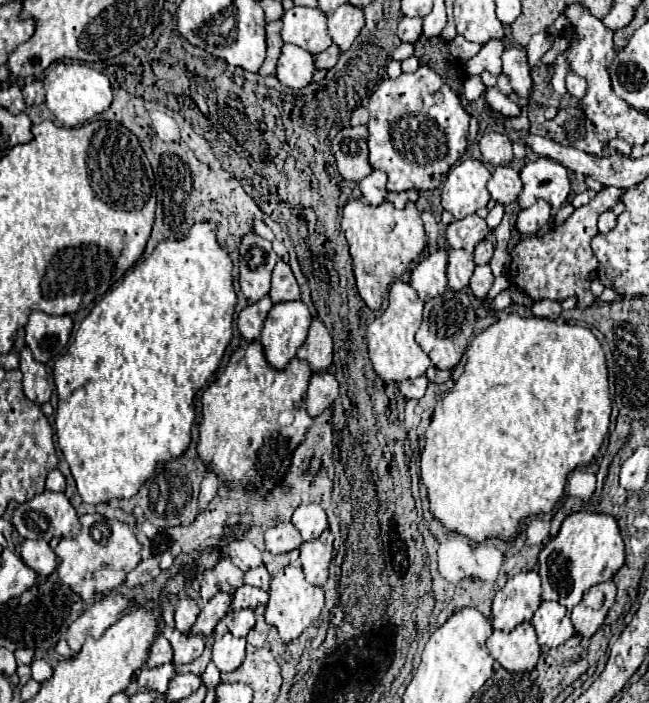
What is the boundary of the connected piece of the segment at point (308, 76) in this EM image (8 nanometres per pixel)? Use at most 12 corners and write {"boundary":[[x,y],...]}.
{"boundary":[[284,45],[276,77],[290,89],[312,81],[314,57]]}

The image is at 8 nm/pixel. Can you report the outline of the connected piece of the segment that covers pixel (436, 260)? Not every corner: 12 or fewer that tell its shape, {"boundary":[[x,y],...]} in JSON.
{"boundary":[[448,251],[426,255],[412,269],[410,285],[424,301],[448,287]]}

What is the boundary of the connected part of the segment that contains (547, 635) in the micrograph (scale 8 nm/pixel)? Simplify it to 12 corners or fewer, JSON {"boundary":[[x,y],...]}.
{"boundary":[[542,601],[532,617],[538,643],[556,649],[576,635],[568,609]]}

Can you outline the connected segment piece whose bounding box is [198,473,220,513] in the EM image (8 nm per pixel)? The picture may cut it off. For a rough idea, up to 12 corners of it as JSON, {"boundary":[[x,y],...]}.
{"boundary":[[206,473],[200,493],[198,511],[206,511],[218,491],[218,477]]}

